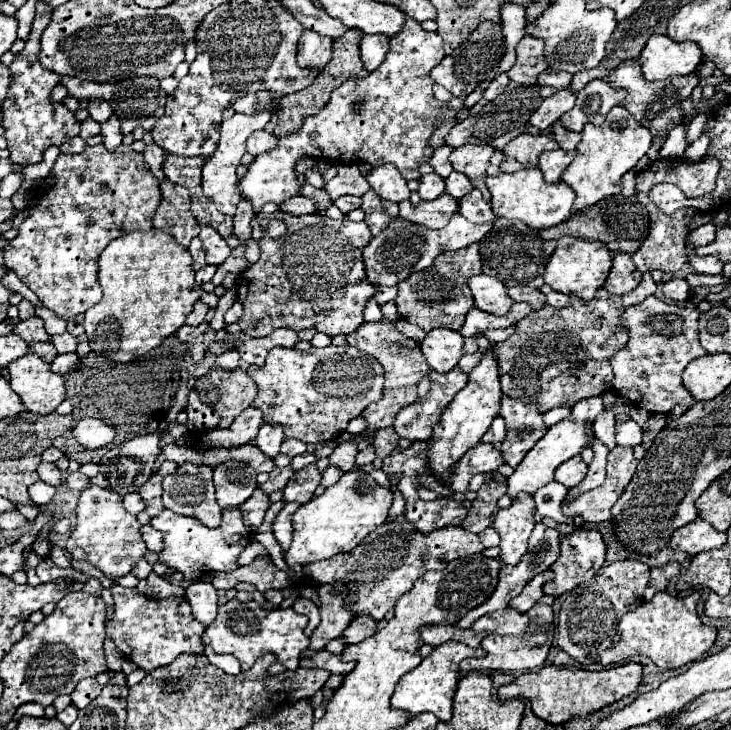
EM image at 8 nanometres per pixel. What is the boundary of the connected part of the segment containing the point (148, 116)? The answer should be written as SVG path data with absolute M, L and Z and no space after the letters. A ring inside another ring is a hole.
M61 77L59 85L67 87L69 95L75 99L91 99L91 97L101 97L105 101L109 101L109 105L113 107L113 113L117 115L117 119L121 121L121 129L123 135L131 133L135 127L143 127L145 131L149 131L153 127L153 123L163 115L165 111L165 99L167 93L161 89L159 81L155 81L153 77L141 77L141 79L129 79L129 81L121 81L121 83L111 83L111 85L97 85L93 81L79 81L75 77Z

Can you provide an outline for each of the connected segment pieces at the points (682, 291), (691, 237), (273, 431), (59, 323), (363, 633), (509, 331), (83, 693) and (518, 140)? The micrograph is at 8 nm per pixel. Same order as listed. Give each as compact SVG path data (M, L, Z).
M671 277L669 281L665 281L665 283L661 285L661 291L663 291L663 295L665 295L667 299L687 301L691 287L689 287L689 283L687 283L685 279L681 279L681 277Z
M705 223L705 225L689 231L687 245L697 249L697 247L703 247L703 245L709 245L713 239L715 239L715 225L713 223Z
M265 423L261 429L259 429L259 435L255 439L257 447L269 455L269 457L275 457L279 453L279 447L283 443L285 435L283 435L283 427L281 425L275 425L275 423Z
M35 307L35 315L41 317L45 321L45 329L49 335L59 335L59 333L65 333L65 321L61 317L57 317L53 311L45 309L45 307Z
M361 613L361 615L357 615L357 617L351 621L351 625L343 631L343 639L345 639L347 643L357 643L357 641L369 637L369 635L375 633L375 631L377 631L377 619L373 619L369 613Z
M512 325L505 329L497 329L497 330L493 329L486 331L485 333L483 333L483 335L487 337L487 339L489 339L491 344L496 344L509 338L511 335L514 334L515 330L516 327Z
M87 677L87 679L79 681L75 691L71 693L71 699L73 699L73 705L77 709L85 709L99 693L101 693L101 685L97 683L97 679L95 677Z
M519 135L513 141L509 141L505 145L505 153L513 159L517 159L519 163L539 163L539 155L543 151L551 151L551 149L559 149L559 143L549 139L547 135Z

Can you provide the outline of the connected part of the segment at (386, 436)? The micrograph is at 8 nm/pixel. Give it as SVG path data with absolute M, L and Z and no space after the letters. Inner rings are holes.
M387 427L387 429L381 429L379 433L375 433L373 437L373 445L375 445L375 453L377 457L387 457L393 449L397 449L397 441L399 441L399 435L395 433L393 427Z

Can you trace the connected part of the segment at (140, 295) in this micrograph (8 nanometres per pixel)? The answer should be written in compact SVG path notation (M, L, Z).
M157 227L113 239L99 255L97 275L103 299L85 311L85 333L95 353L117 363L133 361L173 335L203 293L195 287L189 251Z

